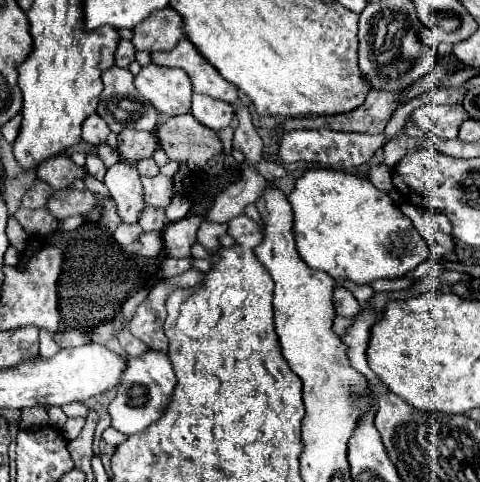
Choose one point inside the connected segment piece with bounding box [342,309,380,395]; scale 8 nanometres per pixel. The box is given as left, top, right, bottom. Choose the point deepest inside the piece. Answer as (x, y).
(356, 337)

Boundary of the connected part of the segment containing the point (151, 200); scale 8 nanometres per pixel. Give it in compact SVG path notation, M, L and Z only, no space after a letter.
M162 173L156 177L142 177L146 203L152 207L168 207L174 199L172 185L174 185L174 179Z

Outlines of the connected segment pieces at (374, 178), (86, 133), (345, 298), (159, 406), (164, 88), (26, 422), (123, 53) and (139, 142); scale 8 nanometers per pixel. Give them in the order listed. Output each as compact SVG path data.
M385 164L371 166L369 179L375 187L385 193L393 188L391 169Z
M94 113L90 115L84 123L82 123L82 139L88 143L88 145L98 145L98 143L104 143L106 137L108 137L110 129L106 125L106 121Z
M336 287L336 291L334 291L334 307L336 307L336 313L342 315L342 317L354 317L360 311L360 305L358 305L356 297L344 287Z
M148 351L142 357L128 359L126 375L122 377L122 385L116 391L116 399L110 403L108 413L112 417L112 427L118 429L124 435L142 433L146 427L156 423L170 405L174 397L174 389L178 385L178 379L174 375L172 363L166 353Z
M150 63L136 75L134 85L162 115L172 117L190 113L192 87L190 77L182 69Z
M38 405L22 409L22 421L20 421L20 425L24 429L34 429L34 427L40 427L40 425L48 425L46 409L38 407Z
M122 39L118 49L116 49L116 65L118 67L128 67L134 61L134 57L136 57L136 49L134 49L132 41Z
M126 129L118 133L118 155L126 163L136 163L144 157L152 157L152 153L158 149L158 139L154 139L154 133L142 133L134 129Z

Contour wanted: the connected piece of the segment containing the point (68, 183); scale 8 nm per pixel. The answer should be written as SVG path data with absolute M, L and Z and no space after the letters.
M62 153L42 161L36 169L36 175L46 181L52 189L66 189L74 185L74 179L82 179L84 167L74 165L72 159Z

